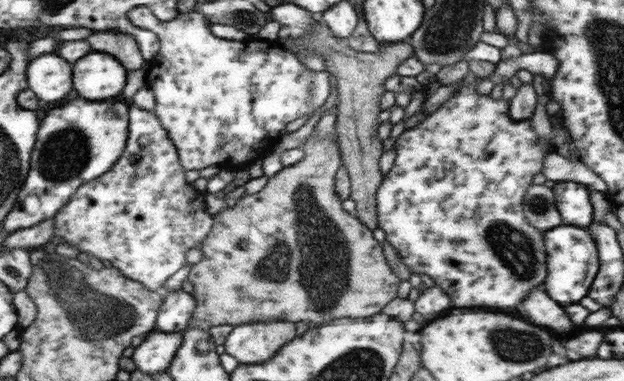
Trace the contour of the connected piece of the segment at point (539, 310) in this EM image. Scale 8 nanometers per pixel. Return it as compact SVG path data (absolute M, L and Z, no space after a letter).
M532 287L519 307L521 315L524 317L527 315L527 319L539 327L547 327L557 333L567 333L573 327L567 319L565 310L555 301L551 301L541 287Z

